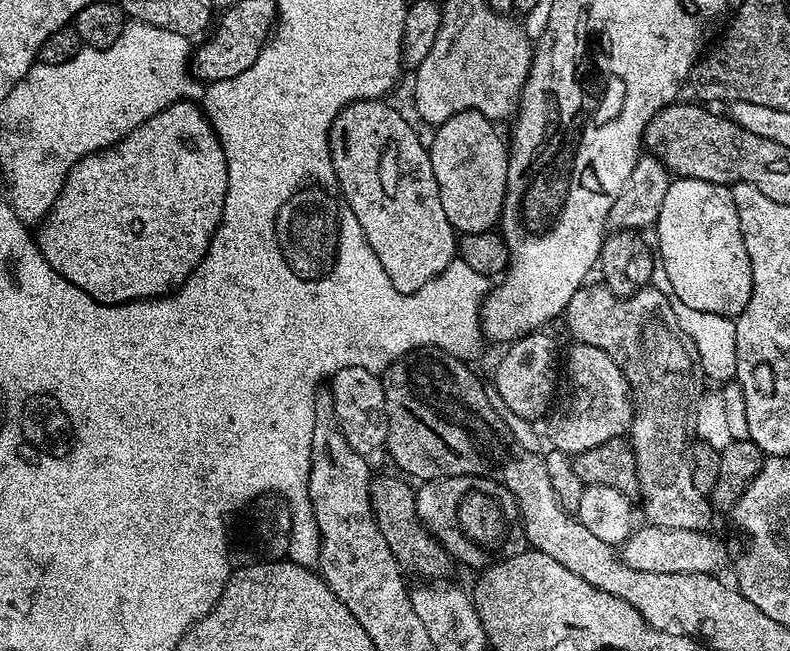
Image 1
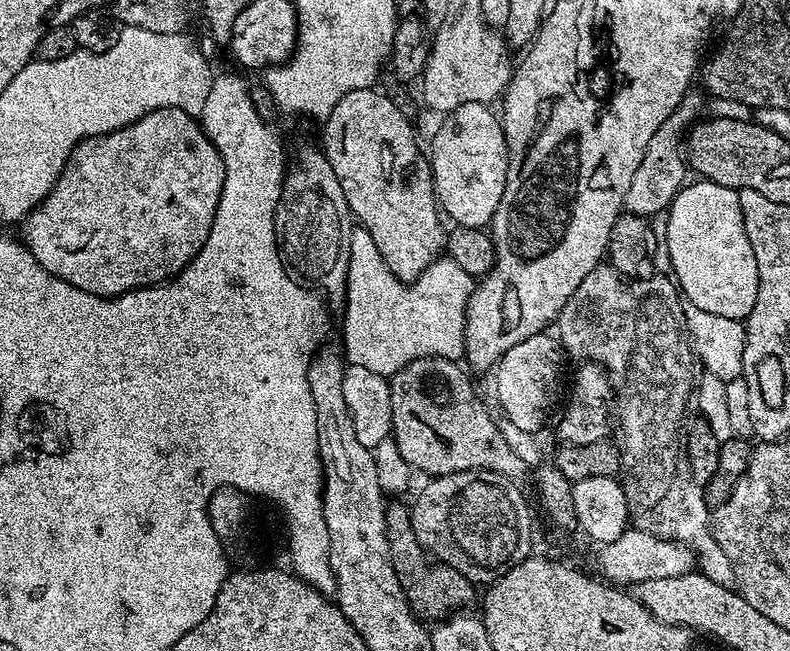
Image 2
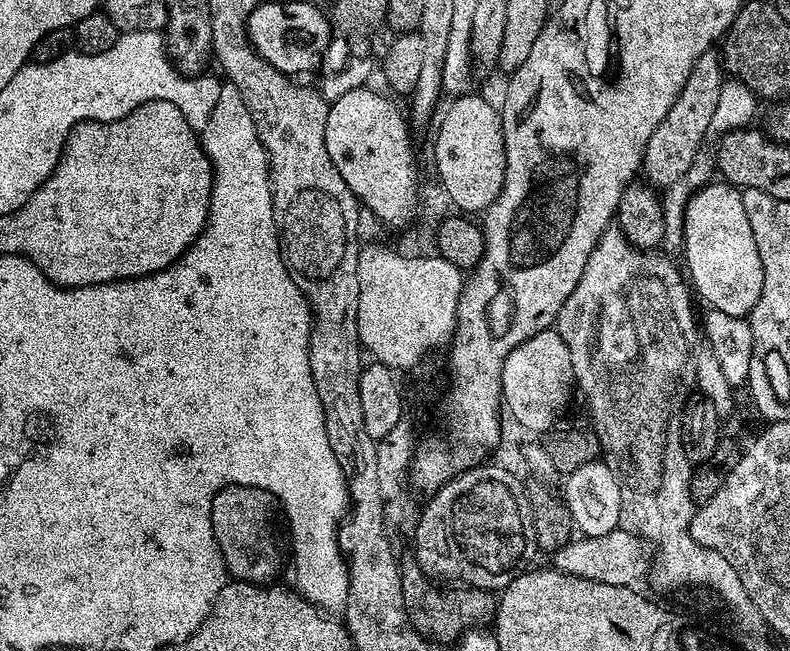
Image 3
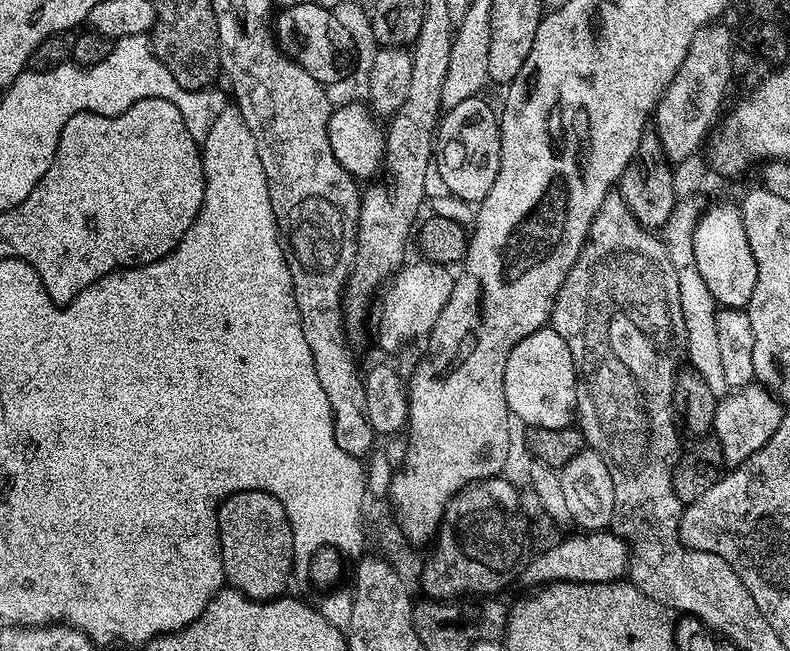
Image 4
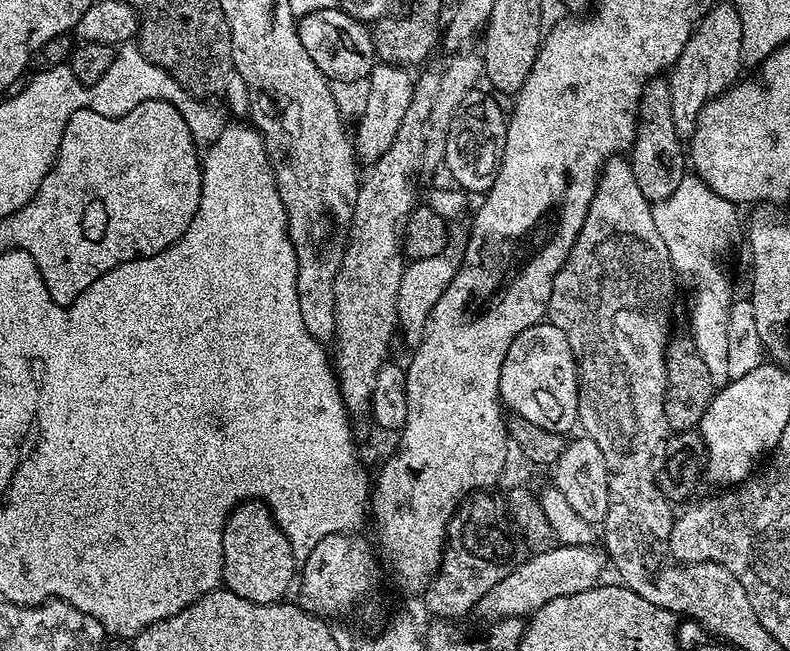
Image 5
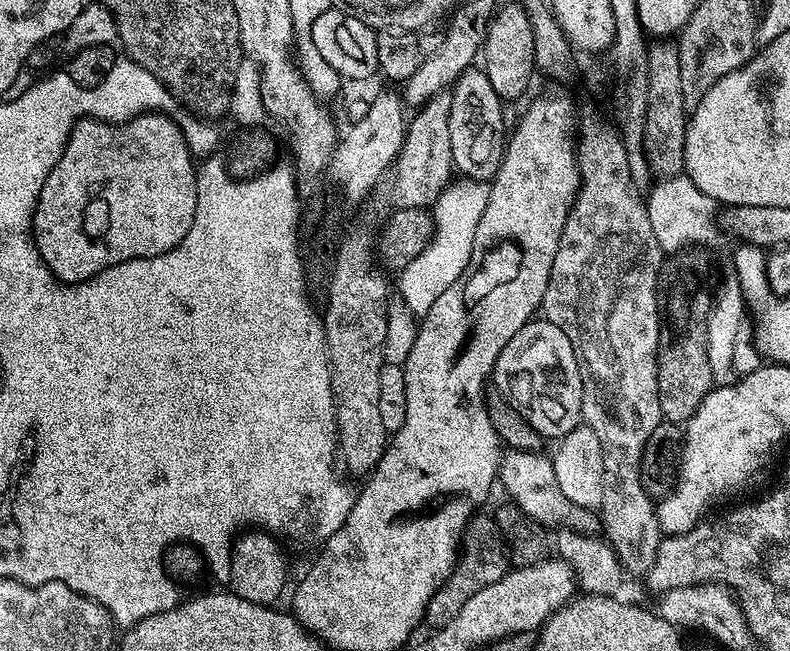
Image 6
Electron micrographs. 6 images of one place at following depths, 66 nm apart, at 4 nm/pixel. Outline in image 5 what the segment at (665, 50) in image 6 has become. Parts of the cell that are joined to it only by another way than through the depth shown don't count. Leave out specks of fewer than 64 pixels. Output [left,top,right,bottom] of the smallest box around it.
[630,78,686,202]

